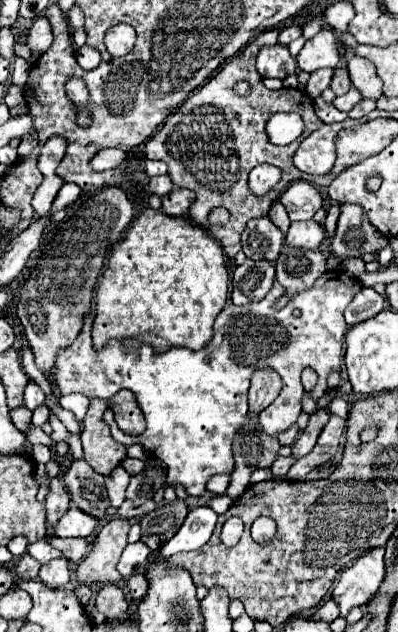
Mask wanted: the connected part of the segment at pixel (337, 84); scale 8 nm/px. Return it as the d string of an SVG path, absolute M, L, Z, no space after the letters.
M338 67L336 73L334 73L334 77L332 77L330 89L332 89L336 95L344 95L350 87L352 87L352 83L350 83L350 77L348 77L346 67Z

